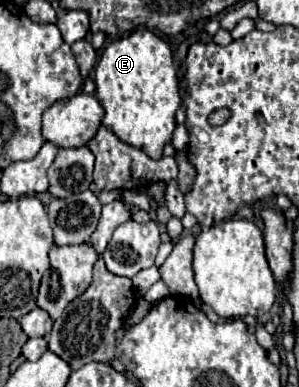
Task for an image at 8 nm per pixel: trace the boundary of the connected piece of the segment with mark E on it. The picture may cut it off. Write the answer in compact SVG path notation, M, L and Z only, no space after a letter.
M138 28L130 36L108 44L94 70L94 82L96 98L106 112L102 124L122 142L144 150L152 160L160 160L164 142L172 140L174 114L182 104L170 46L148 28Z

